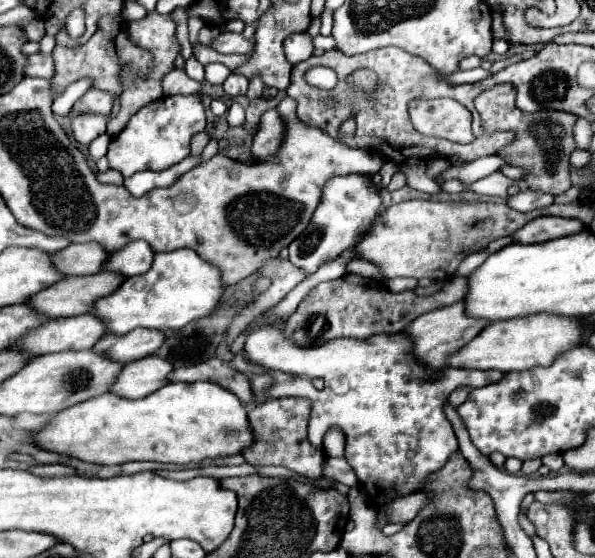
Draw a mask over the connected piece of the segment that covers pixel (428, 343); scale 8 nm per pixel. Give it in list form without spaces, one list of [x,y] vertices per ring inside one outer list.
[[[458,300],[458,302],[450,304],[450,306],[444,306],[444,308],[438,308],[434,312],[422,314],[404,332],[414,338],[414,356],[418,360],[422,360],[422,364],[432,366],[434,370],[440,370],[442,366],[446,366],[446,360],[448,360],[450,354],[454,354],[456,350],[466,346],[466,342],[474,340],[474,336],[478,336],[482,332],[482,328],[488,326],[488,324],[490,322],[482,322],[478,318],[470,318],[466,314],[464,300]]]

